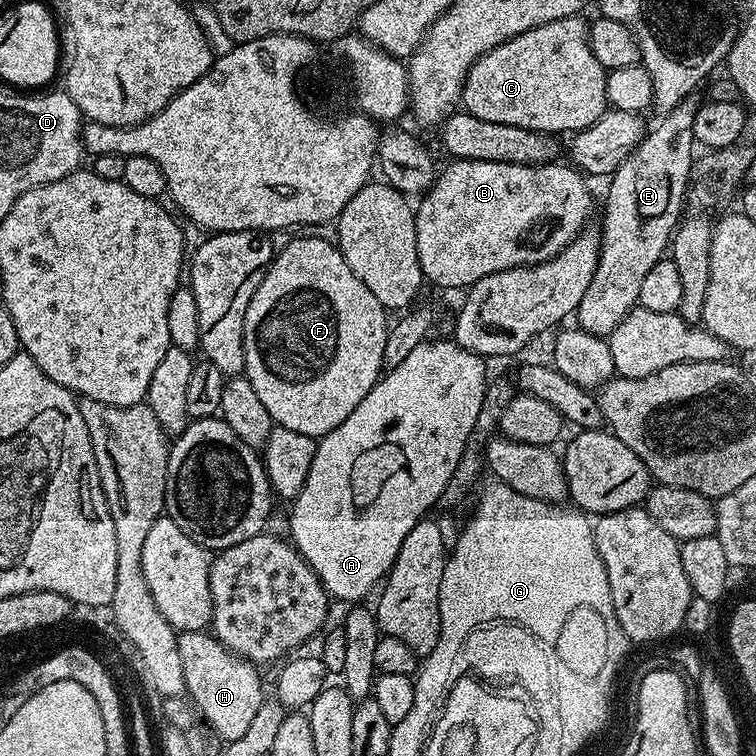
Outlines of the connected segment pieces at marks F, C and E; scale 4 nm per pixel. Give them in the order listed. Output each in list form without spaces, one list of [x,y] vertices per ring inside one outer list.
[[[304,236],[290,241],[281,252],[279,249],[258,290],[254,290],[254,298],[250,298],[244,319],[243,375],[254,386],[254,394],[266,406],[273,425],[313,438],[342,426],[354,414],[358,402],[370,394],[385,367],[384,351],[390,327],[378,298],[354,278],[339,247],[329,240]]]
[[[579,15],[568,16],[565,20],[531,28],[476,59],[464,80],[460,95],[463,111],[486,122],[553,134],[575,134],[598,122],[598,118],[609,107],[606,94],[608,77],[606,69],[596,61],[592,47],[588,44],[589,25],[583,24],[580,19]]]
[[[689,94],[685,97],[681,97],[679,103],[675,104],[672,108],[667,109],[662,115],[662,120],[658,120],[655,125],[660,134],[666,134],[671,140],[664,140],[664,144],[660,144],[660,148],[656,148],[656,140],[650,140],[645,135],[644,139],[641,140],[640,145],[628,157],[622,162],[622,166],[618,166],[618,170],[612,173],[610,179],[607,181],[608,184],[608,197],[604,200],[604,233],[599,233],[598,239],[600,242],[600,257],[598,258],[598,266],[594,270],[594,278],[590,278],[590,286],[586,286],[586,294],[582,294],[582,302],[576,308],[574,313],[574,320],[577,320],[579,327],[583,331],[591,332],[594,336],[607,337],[612,333],[613,330],[618,327],[623,320],[628,317],[629,312],[633,311],[637,307],[640,290],[642,288],[642,278],[646,278],[646,274],[650,274],[650,270],[654,270],[654,266],[657,262],[665,259],[666,253],[670,248],[670,239],[672,238],[675,228],[678,224],[676,218],[680,214],[681,208],[686,202],[686,191],[688,181],[692,175],[692,165],[694,163],[694,148],[688,144],[688,133],[691,133],[693,128],[693,120],[697,116],[697,110],[700,107],[700,102],[696,100],[696,96]]]

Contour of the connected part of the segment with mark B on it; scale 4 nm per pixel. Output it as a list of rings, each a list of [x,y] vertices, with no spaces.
[[[456,160],[452,165],[435,177],[435,183],[419,201],[416,213],[416,257],[420,263],[420,269],[424,272],[425,281],[429,285],[437,284],[440,288],[461,288],[467,290],[474,282],[486,278],[490,274],[505,272],[511,268],[527,268],[533,264],[544,264],[547,260],[553,260],[563,248],[569,248],[575,242],[577,236],[585,231],[588,220],[588,210],[592,204],[592,198],[588,194],[588,188],[583,184],[581,173],[575,167],[563,168],[560,162],[550,164],[507,164],[506,162],[490,162],[489,160]]]

